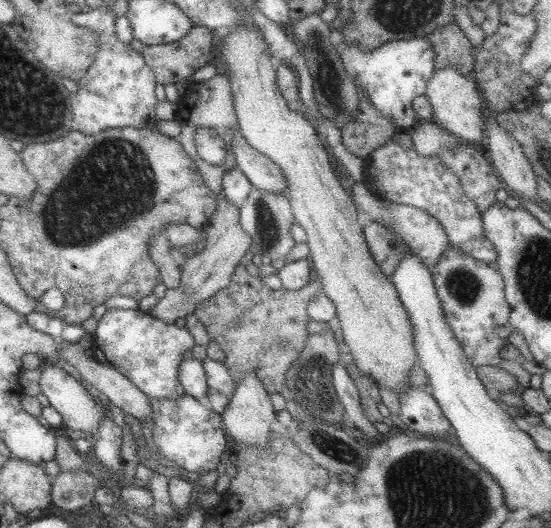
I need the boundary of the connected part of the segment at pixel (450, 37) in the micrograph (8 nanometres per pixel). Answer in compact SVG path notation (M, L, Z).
M455 22L431 31L425 38L431 43L435 54L434 69L453 65L464 76L473 70L471 43Z

